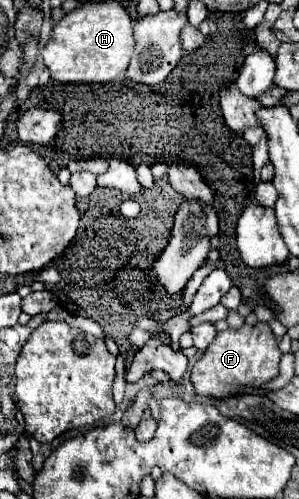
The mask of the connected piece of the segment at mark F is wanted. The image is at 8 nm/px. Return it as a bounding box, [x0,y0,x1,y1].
[192,322,280,400]

